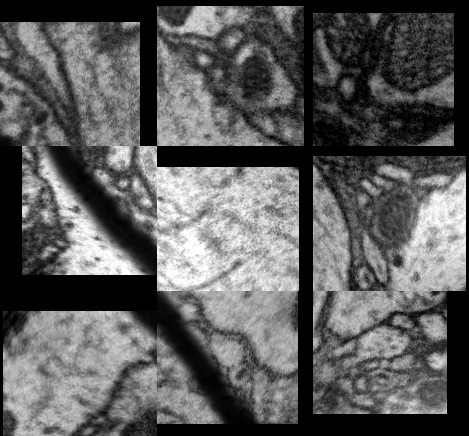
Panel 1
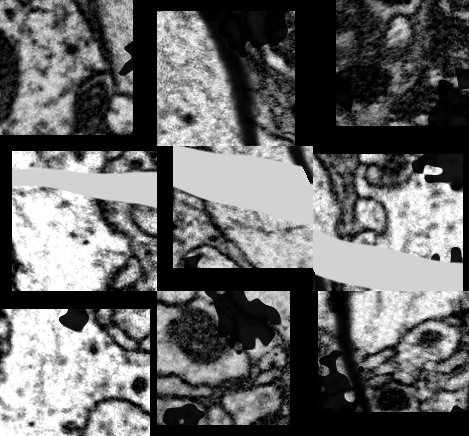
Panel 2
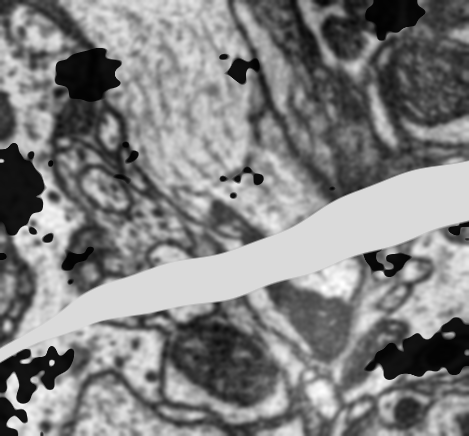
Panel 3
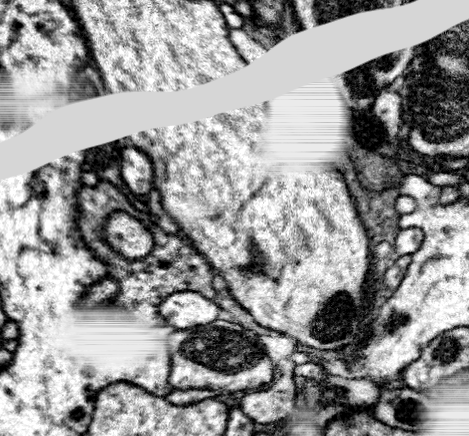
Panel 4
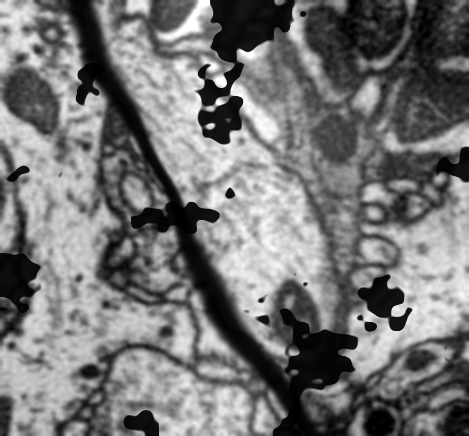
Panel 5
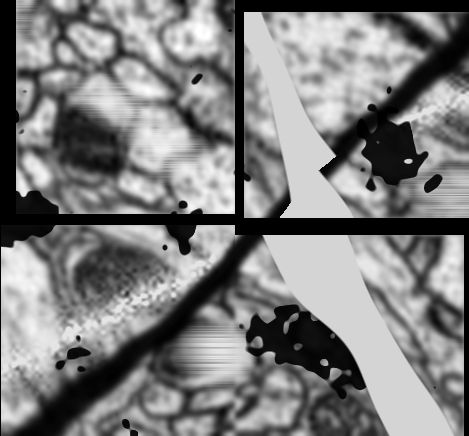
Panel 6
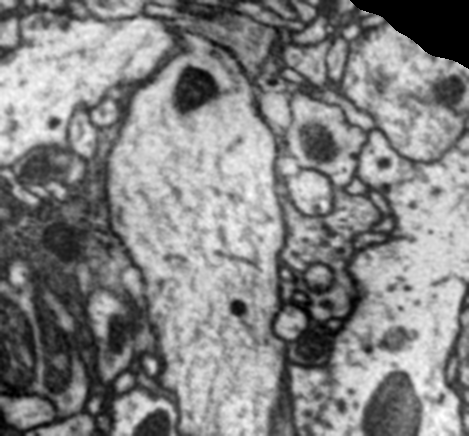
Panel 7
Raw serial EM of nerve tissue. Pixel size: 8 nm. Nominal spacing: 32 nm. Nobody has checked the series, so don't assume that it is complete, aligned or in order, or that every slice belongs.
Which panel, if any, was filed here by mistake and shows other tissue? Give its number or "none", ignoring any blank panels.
6

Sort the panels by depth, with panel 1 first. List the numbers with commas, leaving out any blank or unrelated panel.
1, 7, 2, 5, 4, 3

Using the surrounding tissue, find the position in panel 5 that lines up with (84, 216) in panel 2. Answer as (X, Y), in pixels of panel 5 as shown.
(92, 187)

